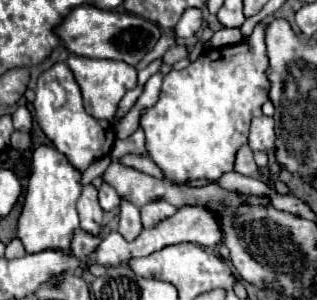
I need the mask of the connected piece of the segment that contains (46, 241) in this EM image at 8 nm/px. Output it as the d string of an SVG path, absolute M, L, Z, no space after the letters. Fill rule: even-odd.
M39 146L33 150L33 174L17 224L17 238L23 242L27 254L43 250L71 252L71 236L79 228L79 214L75 208L83 188L79 180L81 172L77 172L53 146Z

